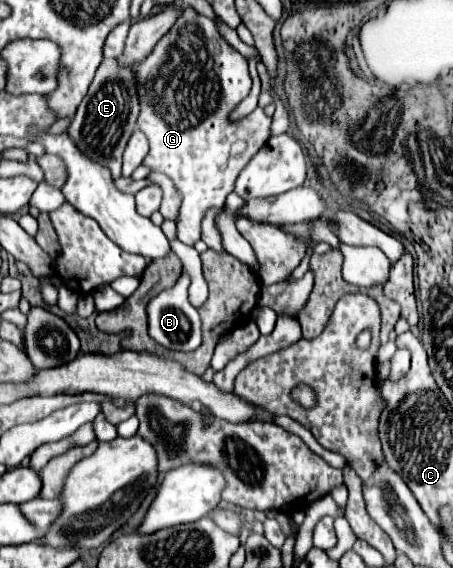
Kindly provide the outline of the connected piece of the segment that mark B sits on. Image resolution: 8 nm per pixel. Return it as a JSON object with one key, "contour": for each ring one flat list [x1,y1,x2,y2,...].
{"contour":[[183,273,177,283,159,295,155,295,147,303,147,323,149,323,149,335,163,347,173,349,173,351,195,351,203,337,201,337,201,319,197,309,189,303,187,299,187,287,191,279,187,273]]}

